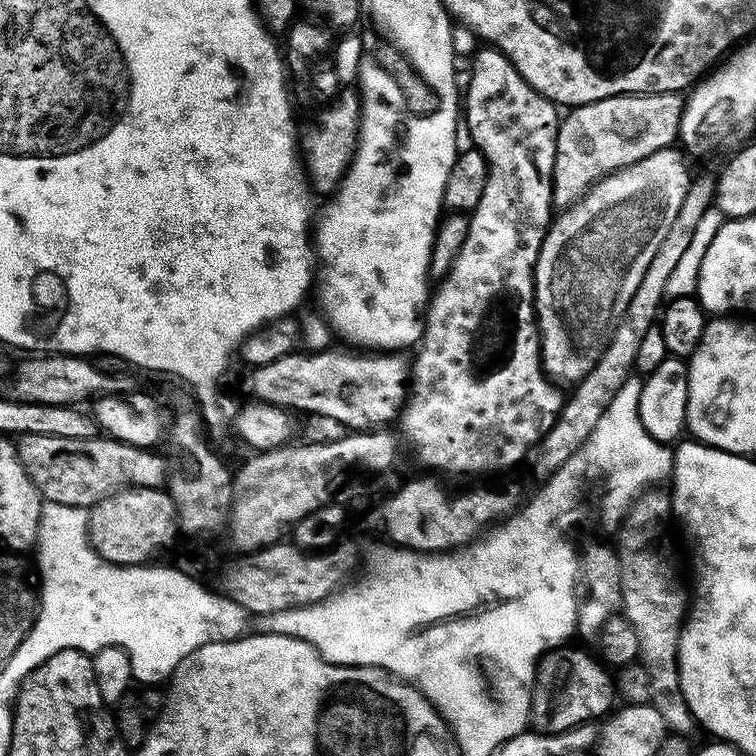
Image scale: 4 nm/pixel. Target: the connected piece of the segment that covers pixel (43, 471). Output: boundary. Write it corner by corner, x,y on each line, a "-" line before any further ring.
25,432
15,441
15,448
28,478
36,484
49,505
65,504
88,510
125,488
165,487
169,479
168,464
155,450
118,439
96,439
75,440

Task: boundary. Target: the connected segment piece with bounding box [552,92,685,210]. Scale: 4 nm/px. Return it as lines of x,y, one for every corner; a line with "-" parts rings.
661,92
659,94
629,94
611,96
598,102
577,104
569,116
560,121
556,135
556,157
552,167
552,203
557,209
571,209
577,201
603,176
608,176
617,169
628,167
638,162
651,152
675,145
680,128
680,114
685,97
679,92

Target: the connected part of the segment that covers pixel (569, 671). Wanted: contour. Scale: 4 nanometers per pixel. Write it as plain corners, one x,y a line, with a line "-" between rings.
564,646
553,650
544,657
536,673
536,682
532,686
532,714
530,724
539,733
559,733
570,731
580,724
599,721
613,711
612,703
617,703
616,686
613,673
607,672
594,657
580,648

